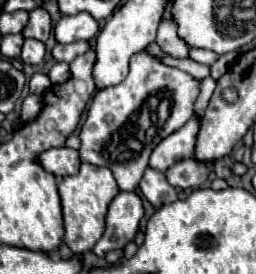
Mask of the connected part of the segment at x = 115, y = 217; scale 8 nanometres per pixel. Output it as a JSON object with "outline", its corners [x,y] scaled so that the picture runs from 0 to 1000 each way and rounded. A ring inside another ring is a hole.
{"outline":[[[465,701],[426,745],[418,832],[395,876],[371,891],[363,920],[402,942],[434,912],[473,912],[527,869],[543,810],[559,796],[559,730],[535,701]]]}

